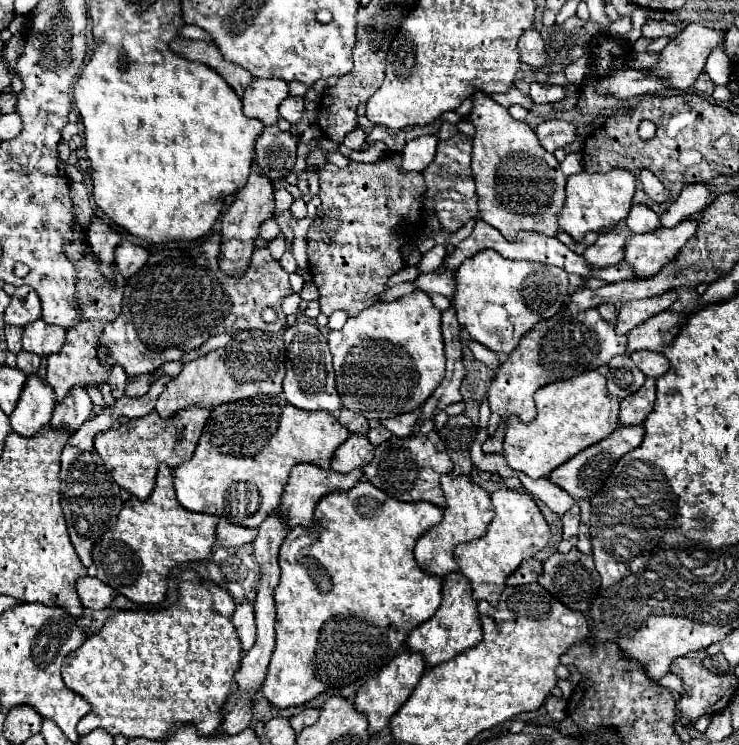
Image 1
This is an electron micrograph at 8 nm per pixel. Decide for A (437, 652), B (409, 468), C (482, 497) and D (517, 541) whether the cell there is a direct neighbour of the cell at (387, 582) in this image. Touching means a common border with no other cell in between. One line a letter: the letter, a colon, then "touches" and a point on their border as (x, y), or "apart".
A: touches (428, 618)
B: touches (398, 498)
C: touches (414, 546)
D: apart

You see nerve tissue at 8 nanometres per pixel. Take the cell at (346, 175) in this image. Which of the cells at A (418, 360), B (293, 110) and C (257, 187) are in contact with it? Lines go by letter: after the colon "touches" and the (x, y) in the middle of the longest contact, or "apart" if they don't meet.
A: touches (362, 310)
B: apart
C: apart

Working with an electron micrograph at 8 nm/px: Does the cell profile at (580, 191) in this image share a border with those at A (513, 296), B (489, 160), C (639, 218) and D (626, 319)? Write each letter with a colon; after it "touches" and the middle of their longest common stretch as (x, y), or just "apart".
A: apart
B: touches (563, 204)
C: touches (629, 211)
D: apart

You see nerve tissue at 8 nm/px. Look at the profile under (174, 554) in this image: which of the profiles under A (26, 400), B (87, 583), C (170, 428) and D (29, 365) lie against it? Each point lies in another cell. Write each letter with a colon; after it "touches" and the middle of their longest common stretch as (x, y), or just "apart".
A: apart
B: touches (106, 584)
C: touches (154, 482)
D: apart

